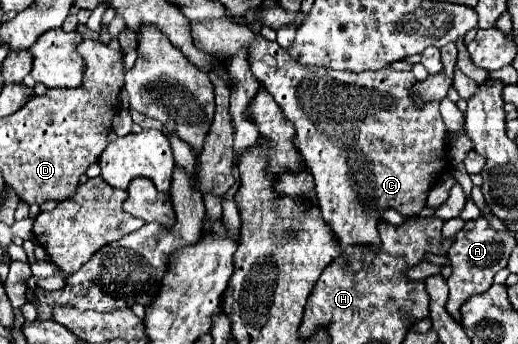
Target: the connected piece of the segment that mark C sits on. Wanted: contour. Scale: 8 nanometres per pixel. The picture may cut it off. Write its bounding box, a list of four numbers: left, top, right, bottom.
[191,18,451,248]

